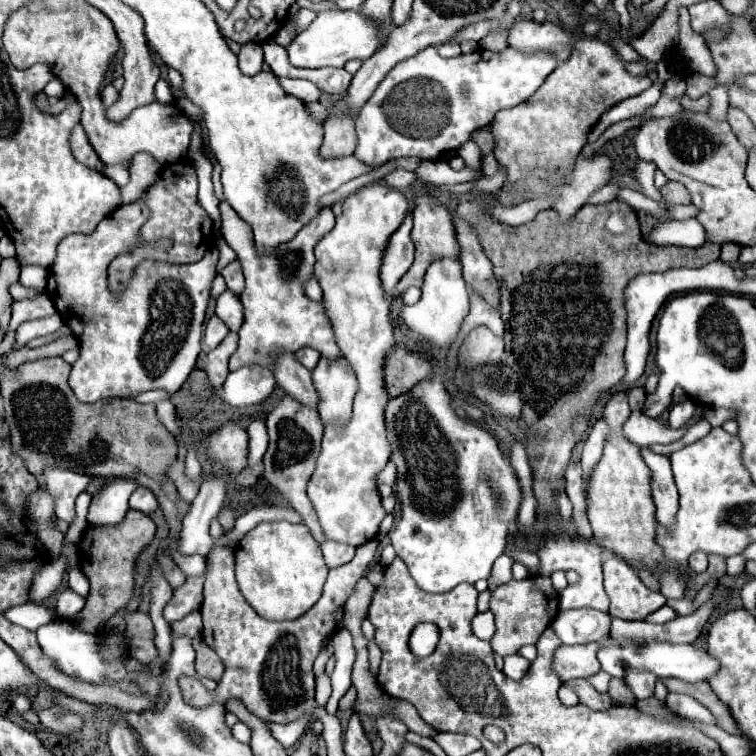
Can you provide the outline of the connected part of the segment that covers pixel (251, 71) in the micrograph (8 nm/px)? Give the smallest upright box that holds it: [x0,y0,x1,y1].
[239,42,263,76]

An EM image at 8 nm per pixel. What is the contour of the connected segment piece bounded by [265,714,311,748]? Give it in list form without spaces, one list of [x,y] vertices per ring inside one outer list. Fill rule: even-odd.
[[[305,714],[289,724],[271,724],[271,722],[265,722],[265,724],[269,726],[269,732],[273,732],[275,740],[283,744],[283,748],[291,748],[301,738],[301,734],[307,730],[309,720],[311,720],[311,714]]]

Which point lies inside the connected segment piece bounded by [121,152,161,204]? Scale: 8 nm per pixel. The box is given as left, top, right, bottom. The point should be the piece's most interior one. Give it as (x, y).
(143, 168)

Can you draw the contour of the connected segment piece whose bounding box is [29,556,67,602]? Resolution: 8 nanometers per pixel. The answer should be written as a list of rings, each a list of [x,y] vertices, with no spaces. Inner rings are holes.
[[[59,556],[51,560],[47,566],[41,566],[41,576],[35,574],[33,586],[29,590],[29,600],[43,600],[57,592],[63,582],[63,574],[67,572],[67,558]]]

